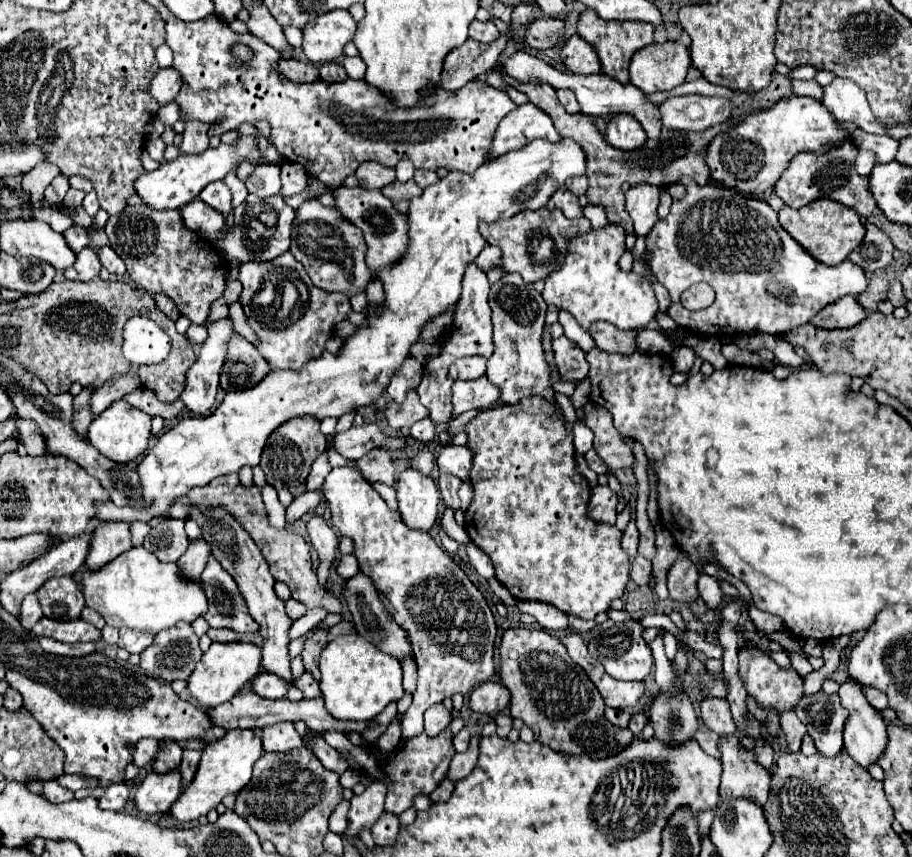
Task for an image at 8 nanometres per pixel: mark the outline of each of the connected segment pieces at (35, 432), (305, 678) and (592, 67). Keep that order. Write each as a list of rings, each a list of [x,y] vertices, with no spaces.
[[[20,418],[20,420],[18,420],[18,432],[20,432],[20,438],[22,438],[22,442],[26,444],[26,450],[28,450],[30,456],[40,456],[40,454],[46,452],[44,438],[42,438],[38,426],[32,424],[32,420]]]
[[[304,672],[304,674],[300,676],[300,680],[296,680],[294,684],[302,690],[304,698],[320,698],[320,688],[318,688],[318,682],[310,676],[310,672]]]
[[[580,36],[568,38],[562,46],[560,56],[562,56],[562,62],[566,64],[566,68],[570,72],[576,72],[576,74],[598,74],[598,72],[602,72],[602,64],[600,64],[600,58],[598,58],[594,46],[590,46]]]

